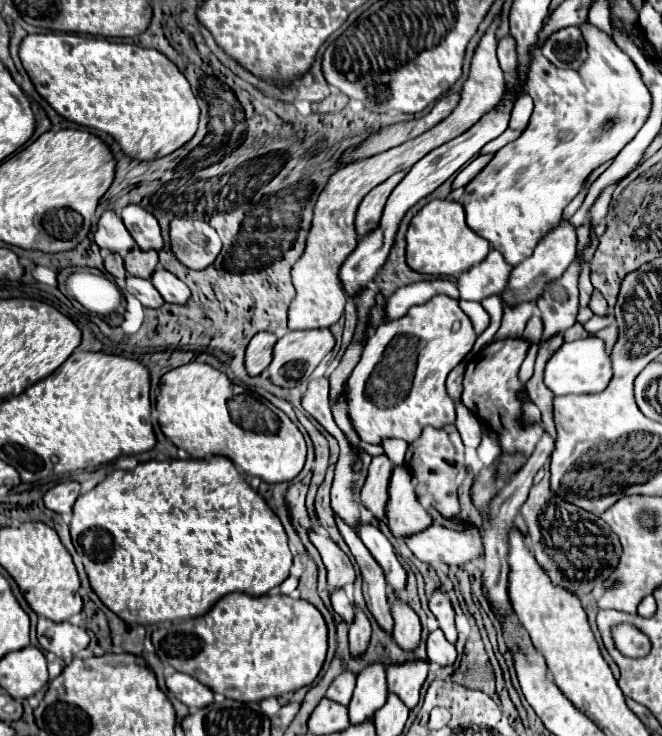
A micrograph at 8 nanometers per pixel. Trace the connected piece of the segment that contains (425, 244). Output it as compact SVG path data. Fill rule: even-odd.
M432 200L426 204L412 218L406 242L406 264L414 272L430 276L458 276L474 264L480 264L490 252L490 242L468 228L462 204L452 200Z

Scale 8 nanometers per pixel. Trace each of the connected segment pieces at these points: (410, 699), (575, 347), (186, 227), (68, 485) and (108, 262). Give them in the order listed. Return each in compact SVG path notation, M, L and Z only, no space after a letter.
M408 660L402 664L390 664L386 668L388 690L398 694L408 708L414 708L418 704L418 694L426 680L428 670L430 662L426 660Z
M588 336L586 340L574 340L574 342L564 342L552 358L546 362L544 368L544 382L546 386L556 394L596 394L608 386L612 378L612 368L610 368L610 358L604 352L604 342L596 336Z
M172 220L170 222L170 248L174 256L192 270L208 268L220 254L222 242L208 226L200 220Z
M62 482L52 486L44 494L44 506L58 514L70 514L76 498L80 496L80 484L78 482Z
M110 252L106 258L104 258L104 268L108 274L112 274L114 278L124 278L126 276L126 270L124 270L124 260L120 254L114 254Z

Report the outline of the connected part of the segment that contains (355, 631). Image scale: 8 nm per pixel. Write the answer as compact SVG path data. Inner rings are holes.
M354 608L354 622L350 624L350 650L354 656L364 652L364 646L368 646L368 638L370 638L370 620L368 616Z

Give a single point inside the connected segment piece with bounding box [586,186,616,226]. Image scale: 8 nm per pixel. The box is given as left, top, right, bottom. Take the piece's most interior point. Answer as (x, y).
(600, 209)

